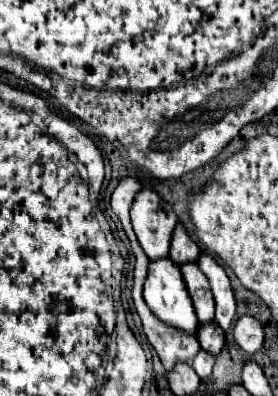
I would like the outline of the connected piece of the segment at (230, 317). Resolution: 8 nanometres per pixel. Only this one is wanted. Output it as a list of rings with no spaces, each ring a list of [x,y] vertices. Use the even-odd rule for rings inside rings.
[[[201,253],[199,257],[199,269],[207,275],[209,283],[211,283],[211,291],[213,291],[213,297],[215,297],[215,307],[217,307],[217,313],[215,313],[215,323],[227,331],[233,321],[235,321],[235,297],[233,297],[233,289],[231,289],[231,283],[229,283],[229,277],[225,273],[225,269],[207,253]]]

